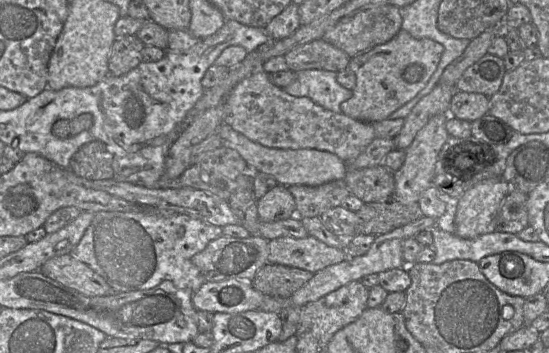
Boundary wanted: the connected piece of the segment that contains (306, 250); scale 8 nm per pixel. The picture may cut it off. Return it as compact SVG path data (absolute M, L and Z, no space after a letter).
M313 236L279 237L268 242L268 263L316 273L347 258L344 249L331 247Z

